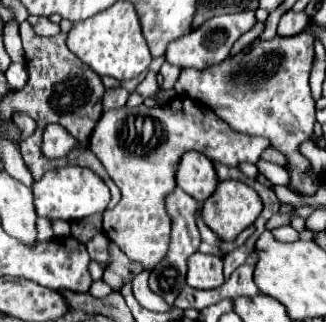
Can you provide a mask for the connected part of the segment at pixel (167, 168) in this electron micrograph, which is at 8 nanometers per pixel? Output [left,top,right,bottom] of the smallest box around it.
[88,95,270,271]

